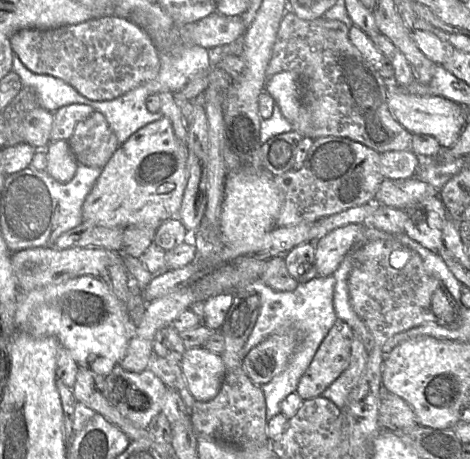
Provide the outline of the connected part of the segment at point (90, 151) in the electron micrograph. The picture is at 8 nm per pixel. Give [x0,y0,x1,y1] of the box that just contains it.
[68,111,119,168]

